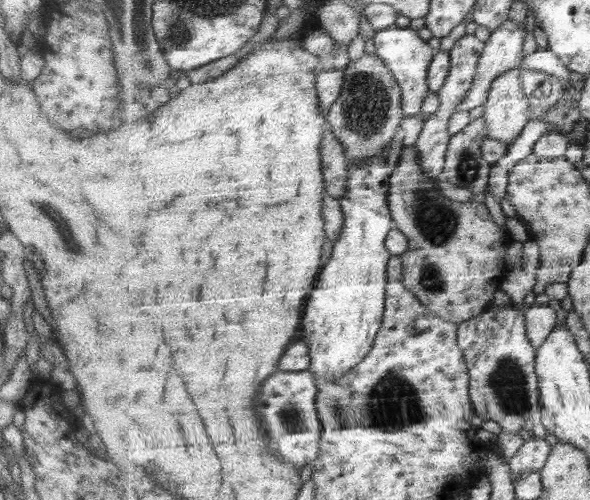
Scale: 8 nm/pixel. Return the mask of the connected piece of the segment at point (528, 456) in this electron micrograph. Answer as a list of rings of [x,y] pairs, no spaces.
[[[532,436],[532,438],[524,441],[523,445],[509,460],[512,479],[514,480],[524,473],[540,472],[546,465],[551,451],[552,446],[545,438]]]

